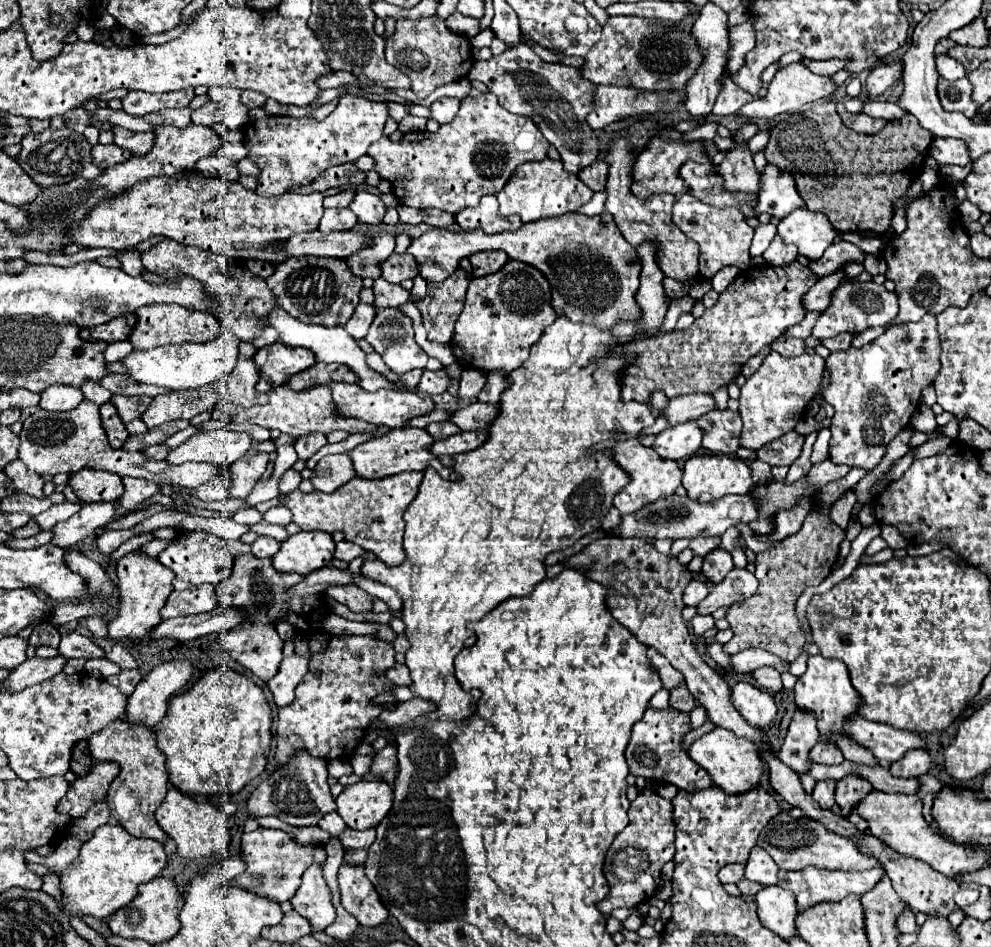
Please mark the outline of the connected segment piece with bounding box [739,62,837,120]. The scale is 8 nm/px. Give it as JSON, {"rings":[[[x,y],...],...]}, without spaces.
{"rings":[[[793,62],[785,68],[781,68],[775,78],[771,80],[767,88],[767,94],[761,96],[761,98],[755,98],[751,100],[749,104],[745,104],[739,114],[749,118],[749,120],[771,120],[775,118],[777,114],[783,114],[783,112],[797,112],[801,106],[805,104],[811,104],[811,102],[817,102],[829,94],[833,94],[837,90],[837,86],[829,80],[829,76],[819,76],[819,74],[813,74],[809,68],[805,68],[803,64],[799,62]]]}

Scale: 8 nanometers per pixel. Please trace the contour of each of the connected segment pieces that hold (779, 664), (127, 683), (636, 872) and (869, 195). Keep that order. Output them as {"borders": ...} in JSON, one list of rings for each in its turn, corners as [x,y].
{"borders":[[[[751,648],[745,652],[739,652],[737,656],[731,656],[731,666],[735,672],[745,672],[745,670],[755,670],[759,666],[771,666],[777,668],[779,672],[787,672],[789,670],[789,662],[785,664],[783,658],[773,656],[761,648]]],[[[137,668],[135,670],[121,670],[119,674],[107,678],[107,682],[113,684],[113,686],[117,686],[125,696],[133,694],[135,686],[139,684],[139,680],[141,680],[141,672]]],[[[643,788],[629,808],[629,826],[619,832],[607,852],[603,874],[609,882],[609,894],[597,904],[599,912],[609,916],[613,908],[637,906],[639,902],[651,900],[661,884],[661,866],[675,854],[675,822],[673,804],[669,798]]],[[[823,102],[813,104],[809,110],[791,114],[781,122],[773,124],[769,144],[765,146],[765,158],[767,162],[787,170],[795,178],[797,190],[805,200],[807,208],[811,212],[823,212],[837,232],[873,230],[883,234],[887,232],[893,218],[893,200],[899,198],[909,186],[911,178],[915,178],[921,172],[931,142],[933,134],[921,128],[915,116],[905,114],[901,120],[891,120],[881,132],[865,136],[845,128],[835,110],[835,102]]]]}

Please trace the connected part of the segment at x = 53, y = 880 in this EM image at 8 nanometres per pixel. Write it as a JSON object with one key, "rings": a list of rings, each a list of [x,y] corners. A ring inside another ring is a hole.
{"rings":[[[49,872],[49,874],[45,874],[45,876],[41,876],[43,878],[43,886],[41,886],[41,890],[43,892],[47,892],[47,894],[51,894],[51,896],[61,896],[61,892],[59,892],[59,876],[55,874],[55,872]]]}

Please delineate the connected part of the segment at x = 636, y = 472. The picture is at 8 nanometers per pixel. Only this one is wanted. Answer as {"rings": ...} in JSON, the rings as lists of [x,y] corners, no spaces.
{"rings":[[[637,438],[625,440],[625,442],[611,442],[611,444],[601,442],[601,444],[593,446],[593,450],[601,450],[601,448],[613,448],[615,460],[621,462],[621,468],[625,468],[625,472],[629,472],[629,476],[631,476],[631,482],[621,492],[617,492],[617,496],[613,498],[613,506],[621,512],[621,516],[633,514],[653,500],[673,496],[675,490],[681,486],[683,470],[679,468],[679,464],[675,460],[661,458],[653,448],[645,448]]]}

